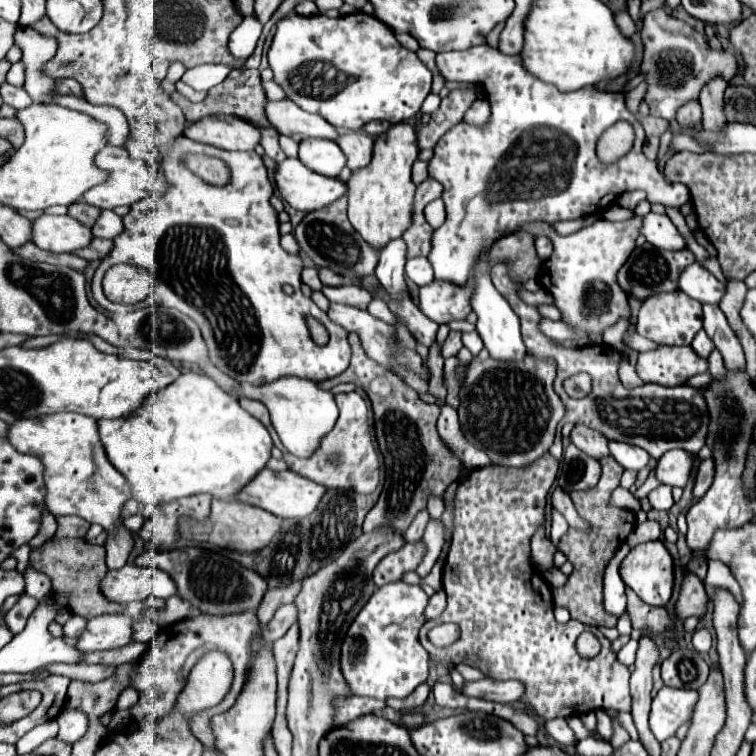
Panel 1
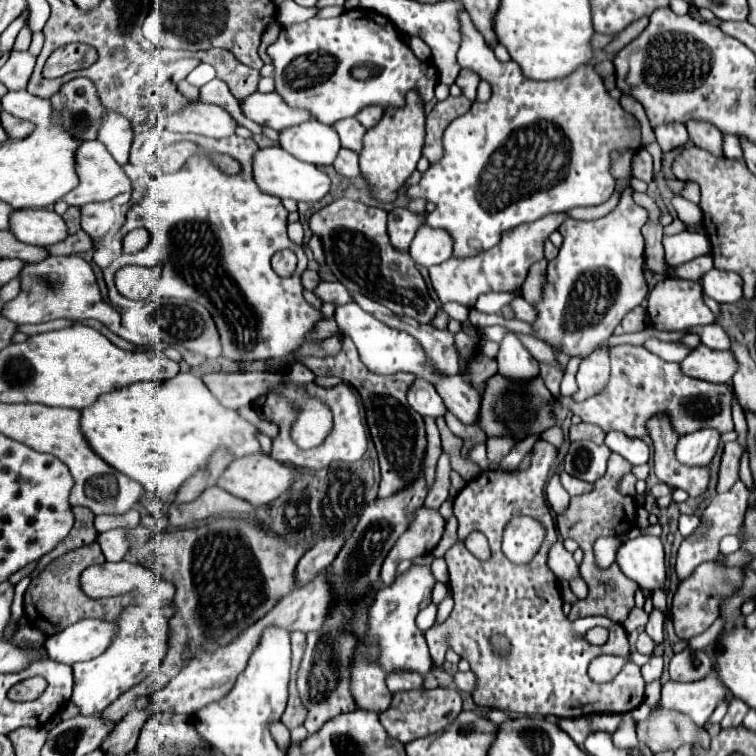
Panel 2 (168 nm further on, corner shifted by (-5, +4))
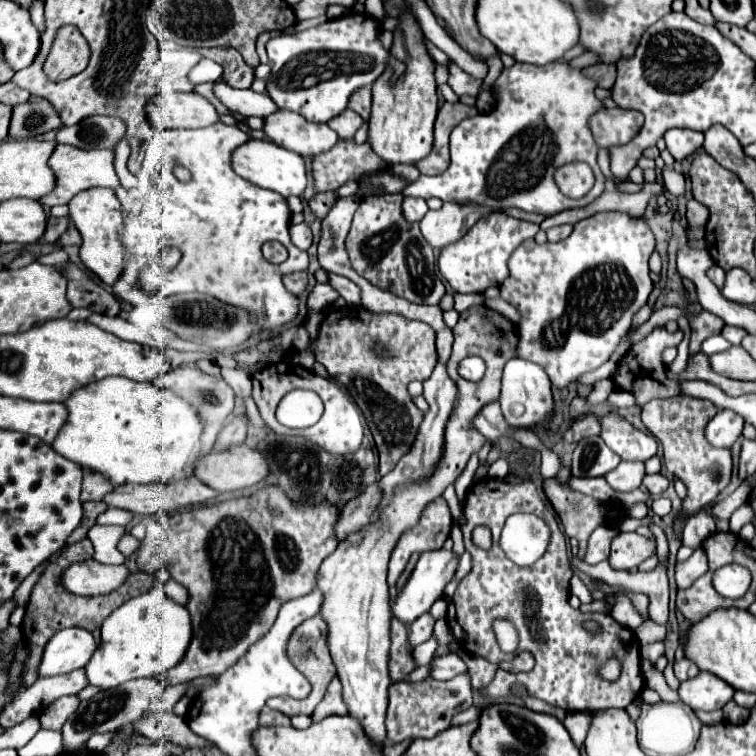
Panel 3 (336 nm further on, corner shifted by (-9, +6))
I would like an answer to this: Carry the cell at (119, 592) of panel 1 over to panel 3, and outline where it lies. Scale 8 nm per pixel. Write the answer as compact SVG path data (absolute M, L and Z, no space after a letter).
M95 559L75 563L63 573L63 587L75 595L107 595L119 589L131 571L125 565L103 565Z

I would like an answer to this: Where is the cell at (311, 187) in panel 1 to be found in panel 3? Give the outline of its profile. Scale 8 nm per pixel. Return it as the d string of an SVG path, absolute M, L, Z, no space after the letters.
M249 139L243 143L243 147L235 149L233 155L233 169L237 175L243 179L251 181L257 187L275 191L283 197L291 195L301 195L307 187L307 169L305 169L305 159L289 149L283 149L271 141L259 141L259 139Z

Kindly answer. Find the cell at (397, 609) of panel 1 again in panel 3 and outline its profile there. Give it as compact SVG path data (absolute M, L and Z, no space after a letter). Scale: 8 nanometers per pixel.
M437 549L437 551L433 551L433 553L431 553L431 551L429 551L429 553L425 551L425 553L421 555L421 559L417 561L417 565L415 565L409 581L405 583L405 587L401 589L401 593L397 595L397 599L395 599L393 605L391 605L393 617L399 619L403 625L409 627L419 615L427 613L427 611L431 609L431 605L433 605L439 597L443 597L443 589L445 589L445 585L449 583L449 579L453 577L455 569L457 569L457 557L455 557L451 551L445 551L445 549Z

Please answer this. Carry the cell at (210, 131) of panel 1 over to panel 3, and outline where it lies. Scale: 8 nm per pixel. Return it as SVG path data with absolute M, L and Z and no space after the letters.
M197 93L155 95L147 103L147 117L157 131L199 129L219 121L217 109Z

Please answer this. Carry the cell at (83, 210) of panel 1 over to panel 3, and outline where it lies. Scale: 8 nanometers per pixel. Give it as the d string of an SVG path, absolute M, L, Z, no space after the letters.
M69 215L67 217L49 217L47 231L39 243L55 243L69 227Z

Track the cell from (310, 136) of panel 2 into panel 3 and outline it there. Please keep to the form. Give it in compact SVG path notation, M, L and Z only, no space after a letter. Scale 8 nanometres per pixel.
M279 111L279 115L271 115L271 119L265 119L265 133L269 135L273 143L285 149L291 149L303 157L315 157L315 155L327 153L339 141L337 133L327 123L307 121L299 113L293 113L293 111Z

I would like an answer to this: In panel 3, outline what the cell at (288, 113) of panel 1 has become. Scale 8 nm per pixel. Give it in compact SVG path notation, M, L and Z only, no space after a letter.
M217 81L215 95L229 111L237 111L245 117L265 119L277 113L277 105L267 93L255 93L253 89L233 89L233 87L227 87L227 83Z

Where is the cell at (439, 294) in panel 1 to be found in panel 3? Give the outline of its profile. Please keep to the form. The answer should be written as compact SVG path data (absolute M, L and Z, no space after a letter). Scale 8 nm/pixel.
M491 213L481 217L479 223L475 223L463 239L459 239L459 243L453 243L441 251L439 271L455 293L483 293L487 287L499 287L509 277L507 263L511 253L525 239L533 239L537 231L539 225L515 219L507 213Z

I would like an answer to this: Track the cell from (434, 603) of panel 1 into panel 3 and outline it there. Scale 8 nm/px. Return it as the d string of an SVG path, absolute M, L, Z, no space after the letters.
M423 613L411 627L409 627L409 643L411 647L427 641L431 635L433 635L433 625L435 625L435 619L431 613Z

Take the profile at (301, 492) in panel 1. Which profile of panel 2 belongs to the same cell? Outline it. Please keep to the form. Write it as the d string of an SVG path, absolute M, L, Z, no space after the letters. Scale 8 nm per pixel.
M255 453L253 457L239 457L239 459L233 459L229 463L229 467L219 475L219 481L217 481L217 487L225 489L227 493L239 497L239 499L245 499L249 501L251 505L255 507L261 507L261 505L267 505L271 503L273 499L277 499L279 495L285 493L285 489L289 489L293 483L293 473L291 469L287 469L285 465L277 463L271 455L265 455L265 453Z

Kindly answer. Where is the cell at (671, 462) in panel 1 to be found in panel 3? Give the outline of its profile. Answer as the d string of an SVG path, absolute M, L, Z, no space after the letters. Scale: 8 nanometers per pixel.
M721 409L705 427L705 439L709 441L711 447L717 449L729 449L735 439L741 435L743 431L743 417L735 415L729 409Z

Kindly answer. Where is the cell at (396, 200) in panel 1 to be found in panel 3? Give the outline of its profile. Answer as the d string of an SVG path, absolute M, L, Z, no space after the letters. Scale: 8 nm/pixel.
M411 13L401 15L401 23L395 29L391 53L399 61L407 63L407 71L405 71L405 75L399 77L399 83L395 83L395 87L387 87L387 83L383 83L383 79L379 79L379 83L373 87L373 111L371 111L371 119L369 119L367 143L371 145L375 155L381 157L387 165L415 165L433 147L433 123L435 123L435 115L437 115L437 83L433 77L433 71L435 71L433 59L427 55L427 49L423 45L423 33Z

